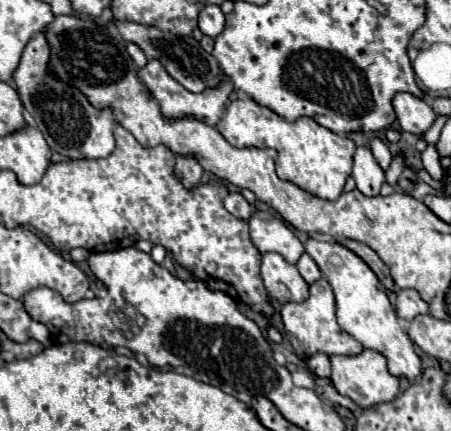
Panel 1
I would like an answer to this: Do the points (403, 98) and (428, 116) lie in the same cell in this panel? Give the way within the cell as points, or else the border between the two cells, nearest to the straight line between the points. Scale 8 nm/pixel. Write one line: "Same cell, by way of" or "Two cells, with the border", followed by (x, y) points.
Same cell, by way of (418, 104)

